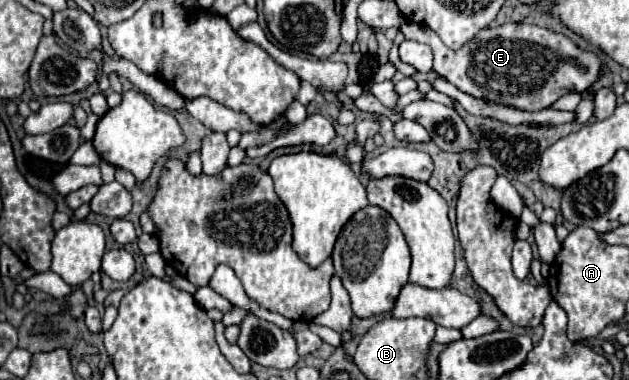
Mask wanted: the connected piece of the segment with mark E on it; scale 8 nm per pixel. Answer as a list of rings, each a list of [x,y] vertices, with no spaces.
[[[505,23],[481,29],[467,45],[453,51],[425,25],[419,25],[419,41],[433,49],[433,71],[453,83],[463,93],[479,99],[503,103],[523,111],[551,107],[567,91],[587,91],[597,79],[601,61],[589,51],[581,51],[571,39],[549,29],[527,23]]]

